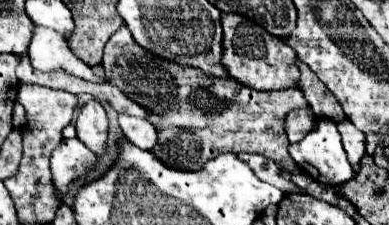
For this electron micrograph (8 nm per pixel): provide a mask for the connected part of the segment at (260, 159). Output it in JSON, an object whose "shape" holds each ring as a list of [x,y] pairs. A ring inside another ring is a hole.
{"shape":[[[238,154],[238,158],[242,162],[246,162],[260,180],[264,180],[264,182],[280,188],[282,192],[286,192],[286,194],[290,194],[290,192],[304,192],[296,184],[292,184],[290,180],[284,180],[280,176],[280,170],[276,166],[272,166],[272,160],[264,158],[264,156],[256,156],[256,154]]]}

